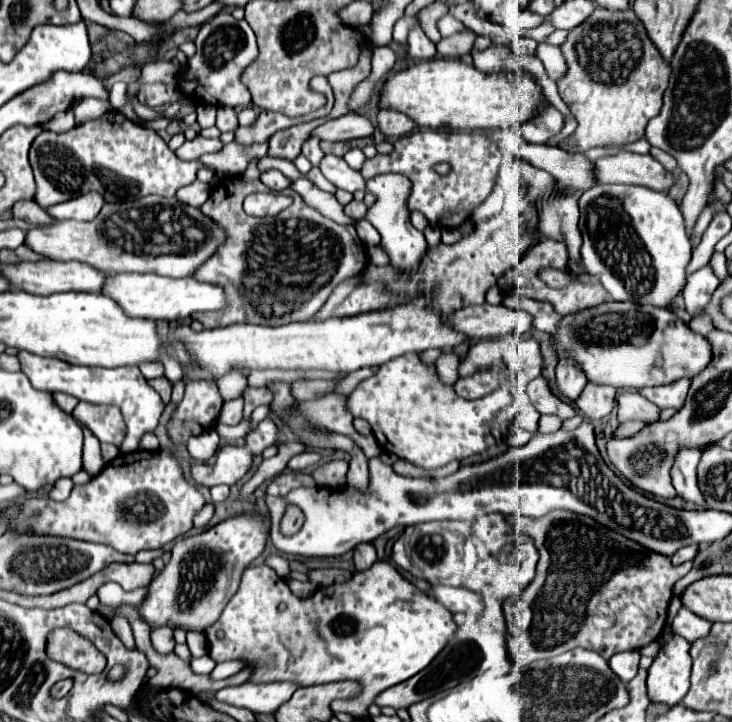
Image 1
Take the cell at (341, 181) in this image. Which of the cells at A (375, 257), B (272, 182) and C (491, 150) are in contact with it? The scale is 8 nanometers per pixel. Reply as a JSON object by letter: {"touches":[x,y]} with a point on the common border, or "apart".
{"A":"apart","B":"apart","C":{"touches":[361,176]}}

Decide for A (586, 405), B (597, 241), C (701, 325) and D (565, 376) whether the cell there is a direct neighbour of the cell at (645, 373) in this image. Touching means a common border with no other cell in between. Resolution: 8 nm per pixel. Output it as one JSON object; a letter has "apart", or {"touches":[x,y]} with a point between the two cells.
{"A":{"touches":[604,385]},"B":{"touches":[639,304]},"C":{"touches":[695,332]},"D":{"touches":[575,365]}}

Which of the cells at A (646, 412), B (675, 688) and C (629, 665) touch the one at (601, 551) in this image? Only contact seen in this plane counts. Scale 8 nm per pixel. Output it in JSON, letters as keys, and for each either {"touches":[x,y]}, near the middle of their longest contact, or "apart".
{"A":"apart","B":{"touches":[661,630]},"C":{"touches":[621,652]}}

